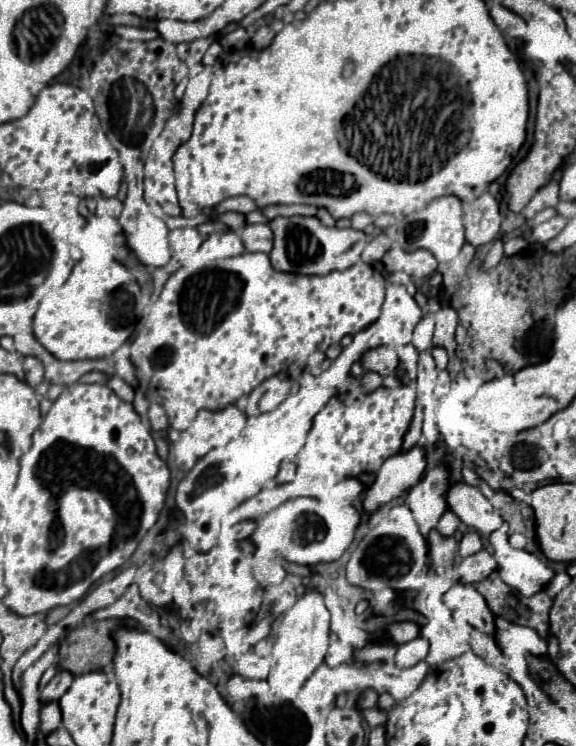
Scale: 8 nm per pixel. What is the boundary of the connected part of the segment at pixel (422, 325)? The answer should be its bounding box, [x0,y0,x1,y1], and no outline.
[412,314,434,352]

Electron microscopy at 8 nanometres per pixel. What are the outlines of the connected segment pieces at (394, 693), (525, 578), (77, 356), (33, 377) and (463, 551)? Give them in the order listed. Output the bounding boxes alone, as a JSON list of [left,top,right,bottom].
[[302,660,428,708],[490,532,554,596],[32,258,136,360],[24,356,44,388],[458,532,484,558]]

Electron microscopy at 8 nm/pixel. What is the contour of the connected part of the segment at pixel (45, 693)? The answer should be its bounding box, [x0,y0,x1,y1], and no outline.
[40,670,72,698]

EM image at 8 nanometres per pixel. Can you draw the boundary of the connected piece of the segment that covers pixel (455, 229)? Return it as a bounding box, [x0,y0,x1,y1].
[396,196,466,262]

